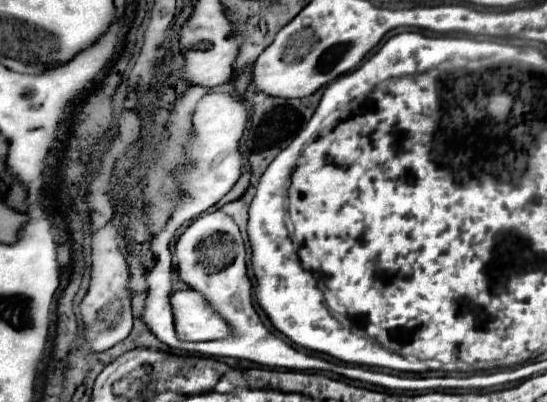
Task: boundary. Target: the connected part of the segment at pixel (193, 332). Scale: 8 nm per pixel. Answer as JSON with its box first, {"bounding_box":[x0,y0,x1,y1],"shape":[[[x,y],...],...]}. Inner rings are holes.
{"bounding_box":[171,290,233,340],"shape":[[[197,290],[175,292],[171,306],[175,310],[175,330],[181,340],[221,340],[233,332],[227,320]]]}

